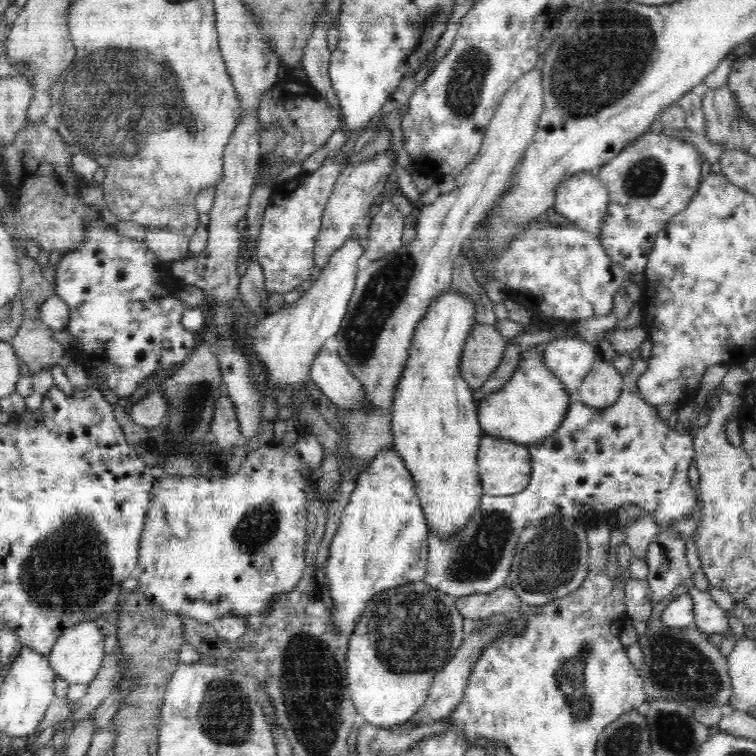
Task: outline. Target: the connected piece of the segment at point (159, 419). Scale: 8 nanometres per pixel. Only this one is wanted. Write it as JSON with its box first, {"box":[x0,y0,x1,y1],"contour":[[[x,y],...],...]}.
{"box":[129,392,168,429],"contour":[[[156,392],[136,402],[129,415],[138,427],[154,429],[164,423],[168,409],[168,401],[163,392]]]}

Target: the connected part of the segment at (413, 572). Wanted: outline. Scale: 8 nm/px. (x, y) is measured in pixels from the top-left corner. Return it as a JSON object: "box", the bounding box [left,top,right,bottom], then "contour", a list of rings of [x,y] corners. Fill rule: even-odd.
{"box":[326,448,429,632],"contour":[[[394,448],[380,451],[368,468],[358,476],[329,547],[326,587],[329,588],[334,606],[333,610],[329,610],[328,616],[334,621],[336,629],[342,632],[353,631],[375,594],[424,580],[429,552],[428,532],[426,517],[416,494],[415,482],[400,453]]]}

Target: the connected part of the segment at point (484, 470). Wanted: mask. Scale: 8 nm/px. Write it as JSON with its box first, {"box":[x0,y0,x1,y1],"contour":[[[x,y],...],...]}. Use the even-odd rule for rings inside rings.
{"box":[477,435,531,496],"contour":[[[485,435],[479,442],[477,469],[483,494],[512,496],[528,486],[531,479],[531,458],[526,445]]]}

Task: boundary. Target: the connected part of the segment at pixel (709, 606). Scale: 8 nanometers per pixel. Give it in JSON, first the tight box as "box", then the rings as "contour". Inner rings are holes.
{"box":[687,586,730,633],"contour":[[[690,586],[687,592],[693,602],[695,625],[700,632],[725,633],[729,630],[728,618],[730,612],[724,611],[706,591],[700,591]]]}

